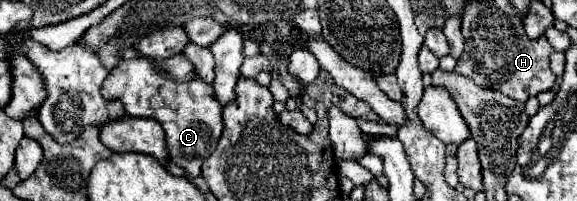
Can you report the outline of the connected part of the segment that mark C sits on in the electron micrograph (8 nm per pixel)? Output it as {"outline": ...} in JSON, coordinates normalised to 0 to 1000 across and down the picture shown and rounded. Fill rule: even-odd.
{"outline":[[[244,284],[210,303],[199,343],[192,343],[175,433],[175,473],[185,502],[206,493],[224,582],[258,582],[276,602],[289,672],[289,741],[296,761],[296,801],[321,841],[321,861],[331,881],[348,871],[348,811],[376,731],[380,672],[386,652],[386,532],[373,493],[366,423],[352,413],[352,393],[303,413],[276,373],[255,284]]]}

